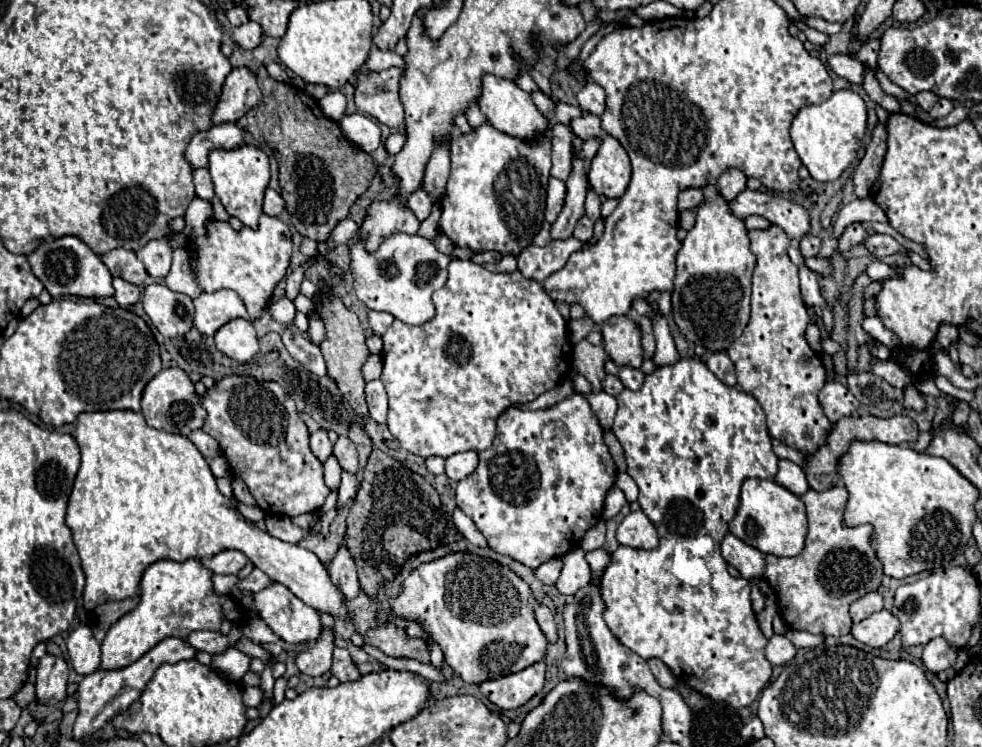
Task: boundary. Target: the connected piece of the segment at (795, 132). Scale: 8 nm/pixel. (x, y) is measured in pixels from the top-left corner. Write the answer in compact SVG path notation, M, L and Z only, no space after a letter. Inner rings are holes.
M846 88L834 92L822 104L804 106L792 122L790 136L810 176L820 182L830 182L840 178L840 174L856 160L858 150L862 148L866 126L868 126L868 114L862 96Z

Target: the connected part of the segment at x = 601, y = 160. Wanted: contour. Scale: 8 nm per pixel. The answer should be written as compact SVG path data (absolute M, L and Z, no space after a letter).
M606 136L592 158L590 184L594 190L606 198L620 198L630 182L630 160L620 142Z

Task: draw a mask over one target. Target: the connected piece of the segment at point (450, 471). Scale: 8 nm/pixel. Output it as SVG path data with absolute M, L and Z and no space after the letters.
M468 450L468 452L458 452L446 458L446 476L452 480L462 480L468 474L472 474L478 466L478 452Z

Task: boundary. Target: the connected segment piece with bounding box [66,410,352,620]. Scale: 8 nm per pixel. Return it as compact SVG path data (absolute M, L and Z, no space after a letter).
M108 410L108 412L82 412L76 420L76 430L74 430L74 440L80 448L80 454L82 454L82 462L80 462L80 470L76 474L76 480L74 480L74 486L72 486L72 494L70 494L70 500L68 500L68 512L66 512L66 524L72 532L72 538L74 538L74 544L78 548L78 556L80 556L80 562L82 562L82 570L86 574L86 588L84 588L84 608L86 610L92 610L94 606L98 604L104 604L108 600L124 600L124 598L132 598L138 594L138 588L140 588L140 578L144 574L144 570L152 564L152 562L158 562L158 560L176 560L176 562L184 562L188 558L200 558L200 560L208 560L210 556L222 552L222 550L240 550L244 552L250 562L260 568L262 572L266 572L274 582L280 582L284 584L288 590L292 590L304 604L312 606L314 610L318 612L328 612L332 614L334 618L340 618L340 620L352 620L352 614L348 610L348 604L344 600L344 594L340 592L340 588L330 580L330 574L328 570L324 568L324 564L318 560L318 556L306 548L300 548L298 544L288 544L288 542L282 542L274 536L270 536L268 532L256 528L252 522L248 522L236 508L234 504L230 502L230 498L226 498L218 486L216 486L216 478L214 474L210 472L210 466L208 462L204 460L204 456L198 452L198 448L184 436L180 434L170 434L170 432L164 432L164 430L156 430L152 426L148 426L144 422L144 416L142 412L132 412L132 410Z

